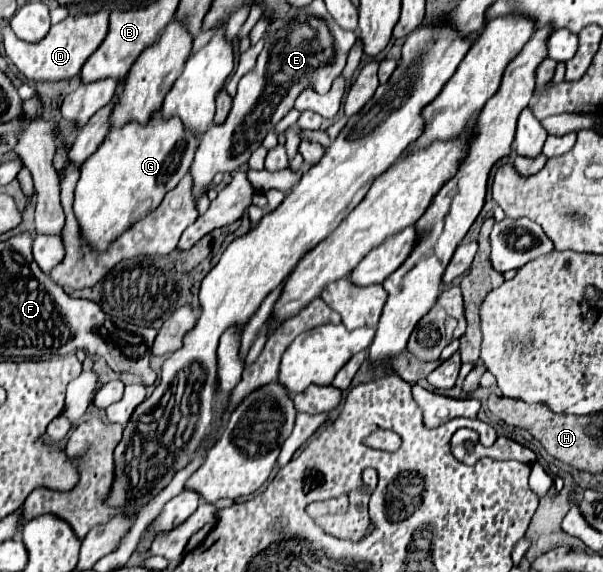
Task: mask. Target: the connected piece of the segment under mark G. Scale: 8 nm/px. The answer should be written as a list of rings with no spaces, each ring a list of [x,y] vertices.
[[[153,113],[147,125],[127,123],[125,127],[111,131],[101,147],[81,165],[81,175],[75,187],[73,211],[81,229],[81,241],[95,251],[105,251],[109,245],[133,223],[151,213],[167,191],[187,175],[199,135],[183,131],[181,119],[163,119],[161,113]]]

